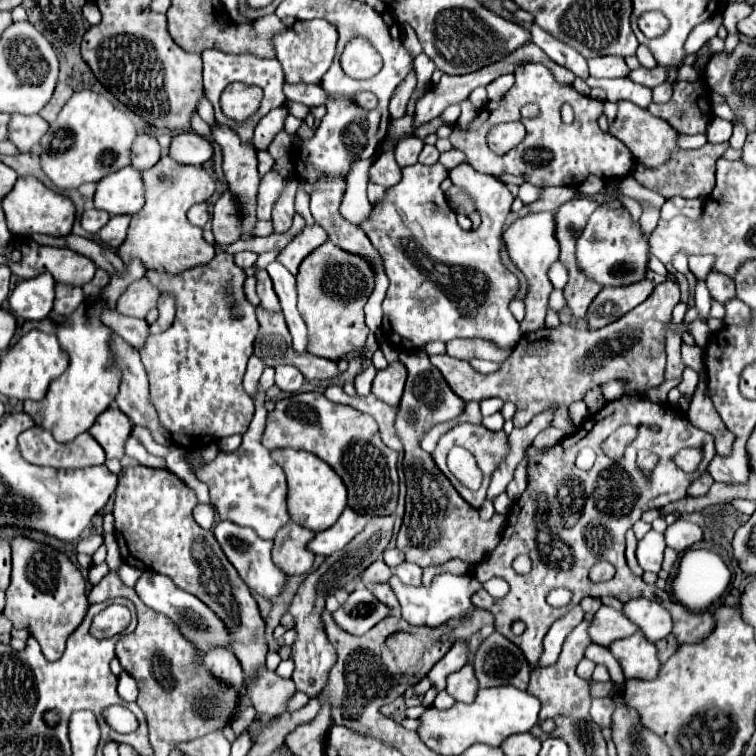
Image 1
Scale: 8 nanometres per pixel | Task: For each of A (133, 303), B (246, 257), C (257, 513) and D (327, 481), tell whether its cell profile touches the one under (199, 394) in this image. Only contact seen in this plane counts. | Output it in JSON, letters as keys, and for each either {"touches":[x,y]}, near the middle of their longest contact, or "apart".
{"A":{"touches":[153,283]},"B":{"touches":[236,263]},"C":{"touches":[252,416]},"D":"apart"}

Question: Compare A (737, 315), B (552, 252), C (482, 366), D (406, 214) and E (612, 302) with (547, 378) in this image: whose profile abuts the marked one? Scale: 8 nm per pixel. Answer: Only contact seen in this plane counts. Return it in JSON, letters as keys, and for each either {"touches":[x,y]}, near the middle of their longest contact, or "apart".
{"A":"apart","B":{"touches":[533,331]},"C":{"touches":[484,373]},"D":{"touches":[517,340]},"E":{"touches":[622,315]}}

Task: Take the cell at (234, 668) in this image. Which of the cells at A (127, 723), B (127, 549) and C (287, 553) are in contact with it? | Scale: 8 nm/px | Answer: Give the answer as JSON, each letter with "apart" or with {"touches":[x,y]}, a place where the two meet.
{"A":"apart","B":{"touches":[238,660]},"C":"apart"}

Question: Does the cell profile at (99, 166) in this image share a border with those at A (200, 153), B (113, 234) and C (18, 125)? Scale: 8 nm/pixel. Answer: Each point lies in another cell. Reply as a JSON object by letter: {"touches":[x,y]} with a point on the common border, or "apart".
{"A":"apart","B":"apart","C":{"touches":[44,133]}}

